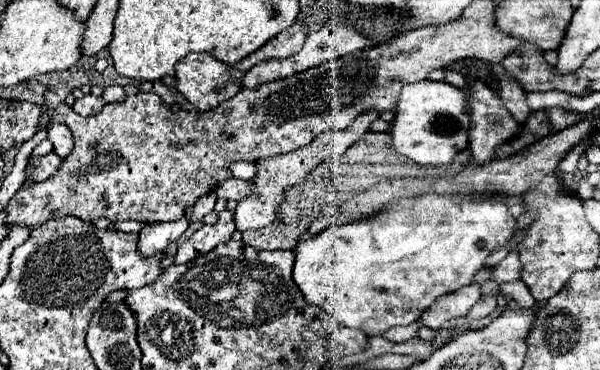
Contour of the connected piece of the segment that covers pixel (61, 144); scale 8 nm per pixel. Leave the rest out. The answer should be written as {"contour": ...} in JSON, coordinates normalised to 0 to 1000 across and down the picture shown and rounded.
{"contour":[[[82,335],[82,378],[88,389],[88,411],[102,427],[112,427],[122,405],[122,368],[108,335]]]}

